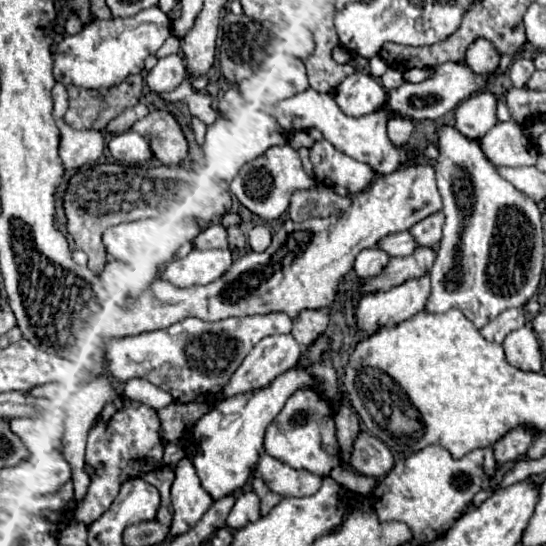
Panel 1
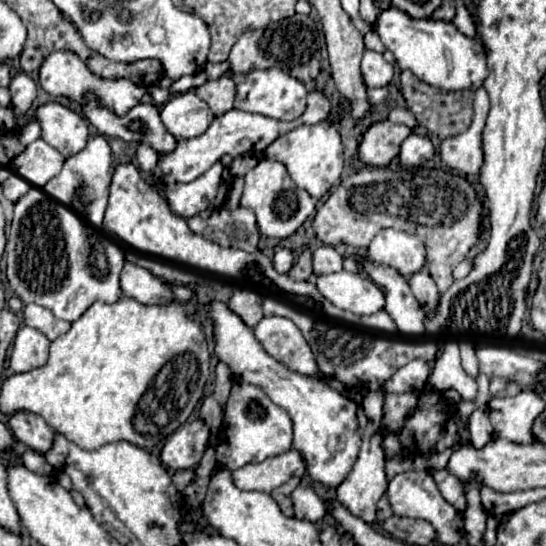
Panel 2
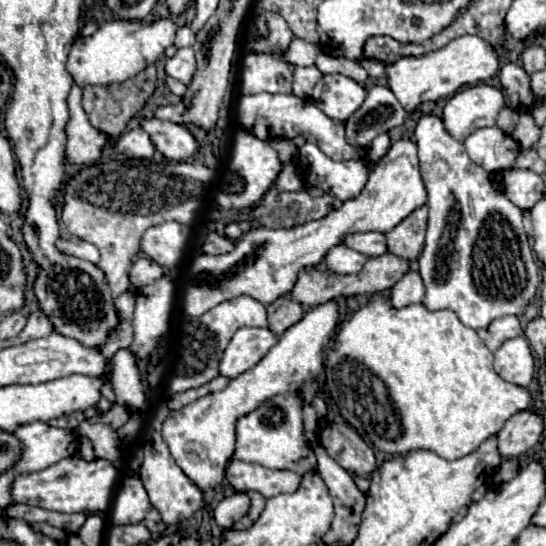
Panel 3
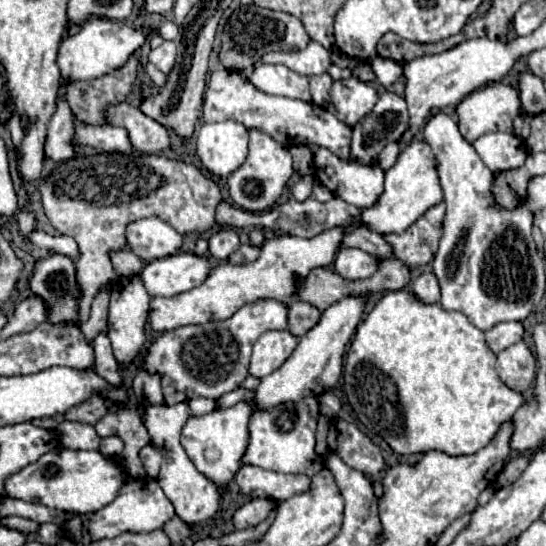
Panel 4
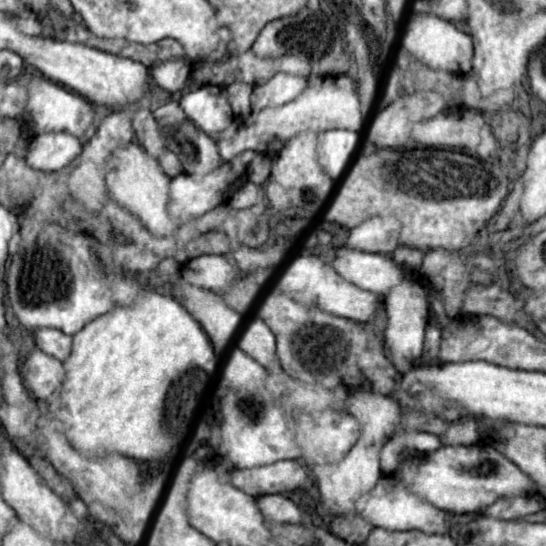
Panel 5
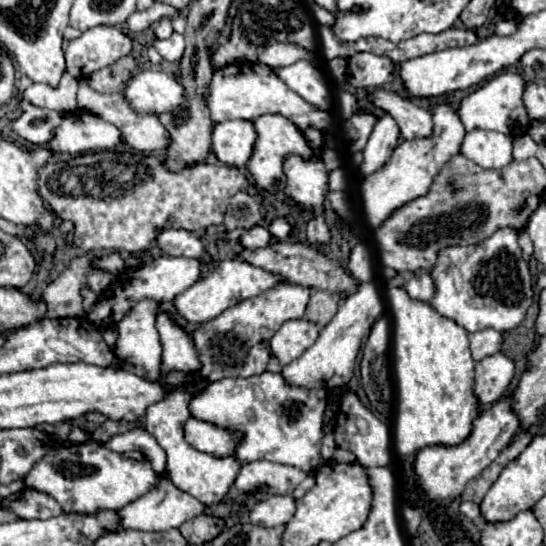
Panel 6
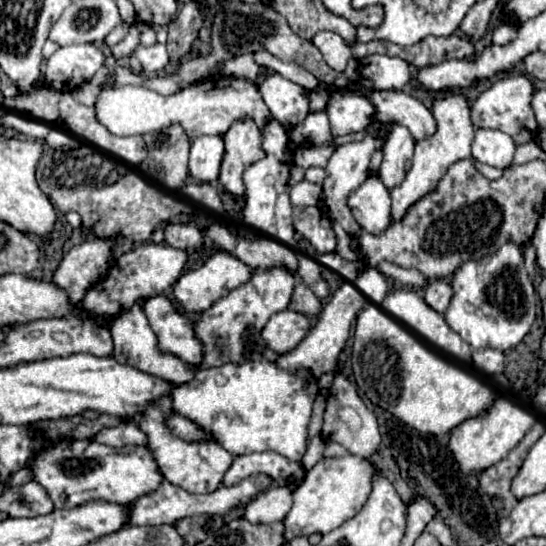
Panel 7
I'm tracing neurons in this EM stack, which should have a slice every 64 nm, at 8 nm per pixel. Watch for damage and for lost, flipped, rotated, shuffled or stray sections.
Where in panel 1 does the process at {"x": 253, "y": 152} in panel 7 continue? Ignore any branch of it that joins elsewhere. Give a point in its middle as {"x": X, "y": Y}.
{"x": 265, "y": 188}

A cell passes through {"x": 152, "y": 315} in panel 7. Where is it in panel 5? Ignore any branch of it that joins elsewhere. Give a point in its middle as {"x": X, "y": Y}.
{"x": 372, "y": 362}

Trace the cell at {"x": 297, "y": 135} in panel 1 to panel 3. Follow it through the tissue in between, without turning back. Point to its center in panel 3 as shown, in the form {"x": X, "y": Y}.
{"x": 287, "y": 148}

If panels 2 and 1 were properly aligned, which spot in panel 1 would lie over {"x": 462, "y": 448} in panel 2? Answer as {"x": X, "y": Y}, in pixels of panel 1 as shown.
{"x": 91, "y": 457}

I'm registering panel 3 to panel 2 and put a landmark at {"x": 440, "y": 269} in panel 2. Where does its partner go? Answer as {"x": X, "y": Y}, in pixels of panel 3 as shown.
{"x": 119, "y": 255}

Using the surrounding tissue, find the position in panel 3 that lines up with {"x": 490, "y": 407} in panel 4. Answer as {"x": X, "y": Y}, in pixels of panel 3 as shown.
{"x": 486, "y": 406}

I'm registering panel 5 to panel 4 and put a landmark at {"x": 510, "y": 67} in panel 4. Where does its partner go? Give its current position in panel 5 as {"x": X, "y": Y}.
{"x": 40, "y": 69}

